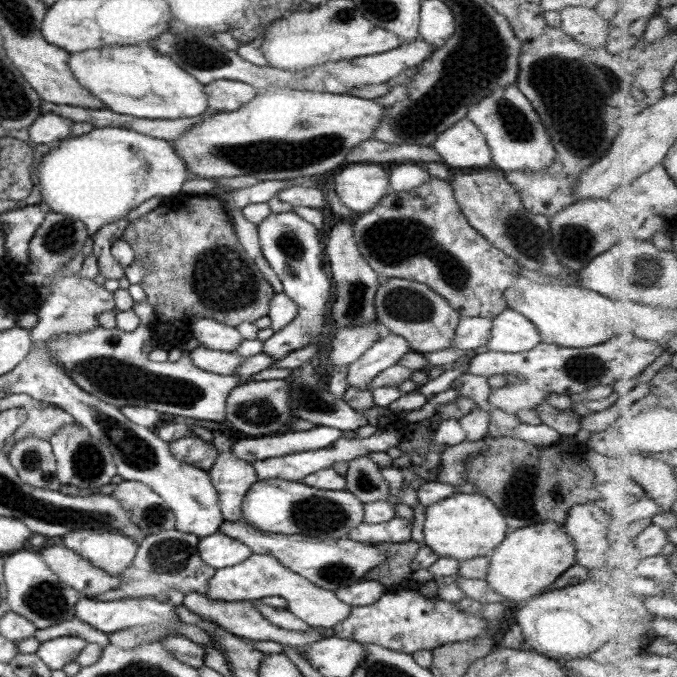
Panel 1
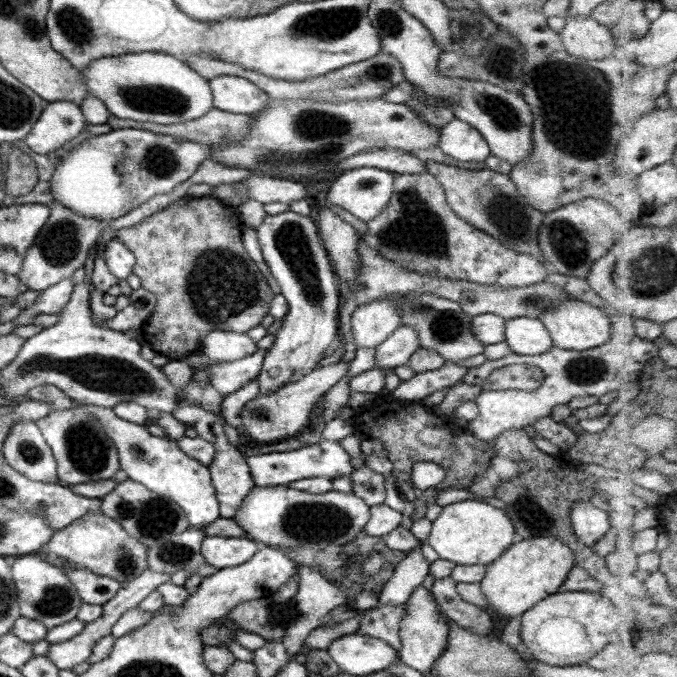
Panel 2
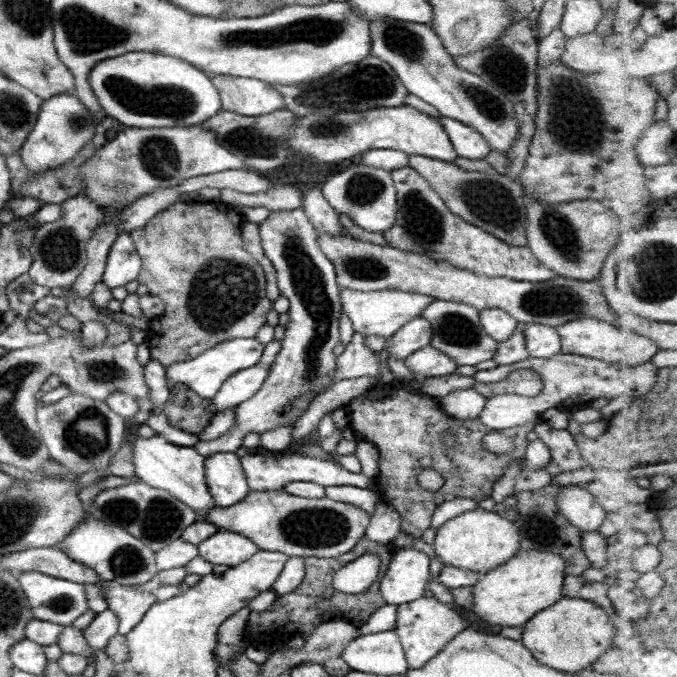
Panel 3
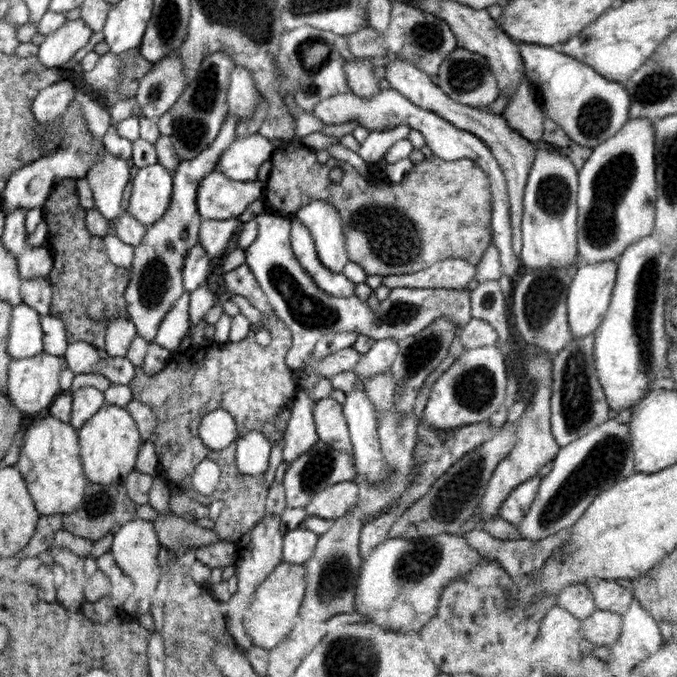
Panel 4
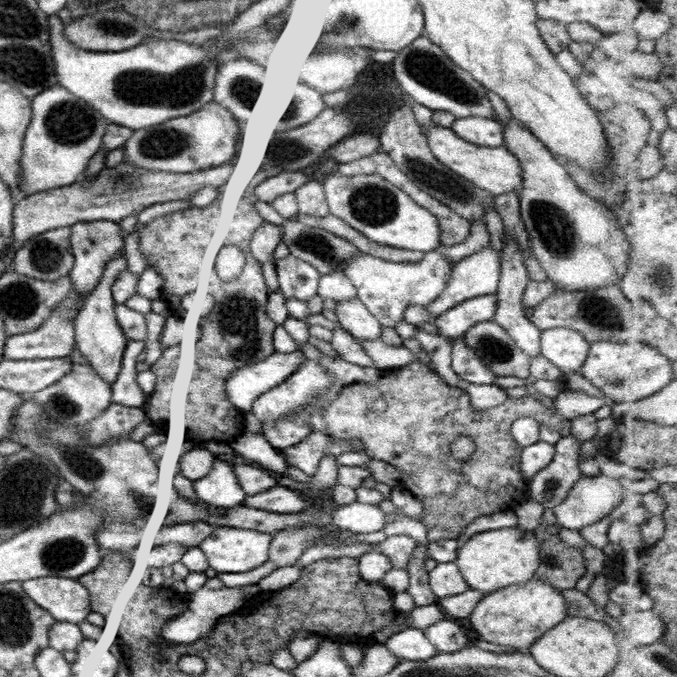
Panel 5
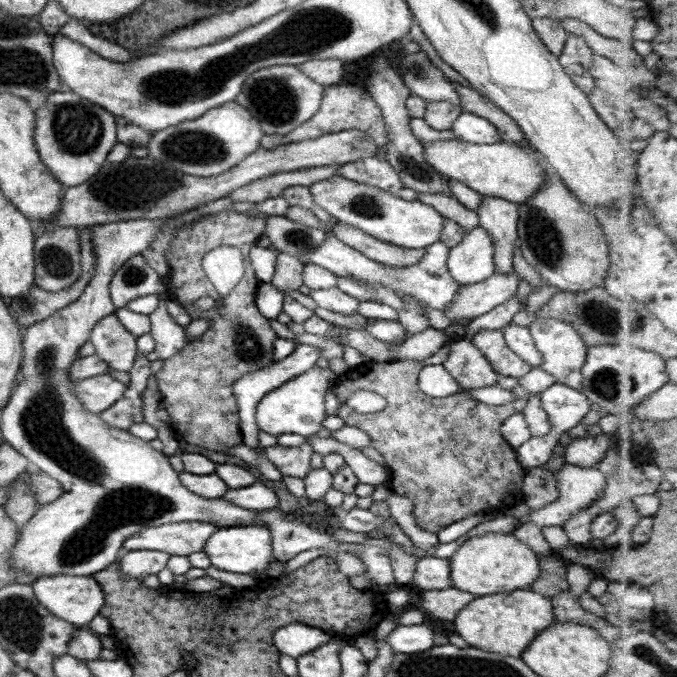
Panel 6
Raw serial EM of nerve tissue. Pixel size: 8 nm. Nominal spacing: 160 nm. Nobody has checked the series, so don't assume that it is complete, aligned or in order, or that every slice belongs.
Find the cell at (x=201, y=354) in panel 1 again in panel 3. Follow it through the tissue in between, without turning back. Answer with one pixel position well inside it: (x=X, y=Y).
(x=240, y=388)

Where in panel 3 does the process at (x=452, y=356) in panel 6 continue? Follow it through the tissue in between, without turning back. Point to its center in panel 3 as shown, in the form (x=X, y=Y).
(x=426, y=362)

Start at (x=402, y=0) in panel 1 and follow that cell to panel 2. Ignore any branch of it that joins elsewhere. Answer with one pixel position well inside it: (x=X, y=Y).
(x=503, y=119)

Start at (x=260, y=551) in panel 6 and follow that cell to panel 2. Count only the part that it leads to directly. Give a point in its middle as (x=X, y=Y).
(x=222, y=552)

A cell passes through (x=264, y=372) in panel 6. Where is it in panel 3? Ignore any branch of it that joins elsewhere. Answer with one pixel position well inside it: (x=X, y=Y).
(x=204, y=375)

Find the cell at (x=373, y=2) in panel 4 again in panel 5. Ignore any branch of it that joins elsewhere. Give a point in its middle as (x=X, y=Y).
(x=54, y=339)

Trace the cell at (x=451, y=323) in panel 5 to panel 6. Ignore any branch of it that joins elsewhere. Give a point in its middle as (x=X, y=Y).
(x=473, y=300)

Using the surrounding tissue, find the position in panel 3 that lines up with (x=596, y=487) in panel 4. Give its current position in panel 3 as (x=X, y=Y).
(x=442, y=60)

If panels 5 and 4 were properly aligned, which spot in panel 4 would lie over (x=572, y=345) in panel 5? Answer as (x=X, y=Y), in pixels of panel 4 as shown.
(x=298, y=559)

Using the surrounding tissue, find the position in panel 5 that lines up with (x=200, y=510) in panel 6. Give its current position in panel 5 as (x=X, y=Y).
(x=205, y=512)

